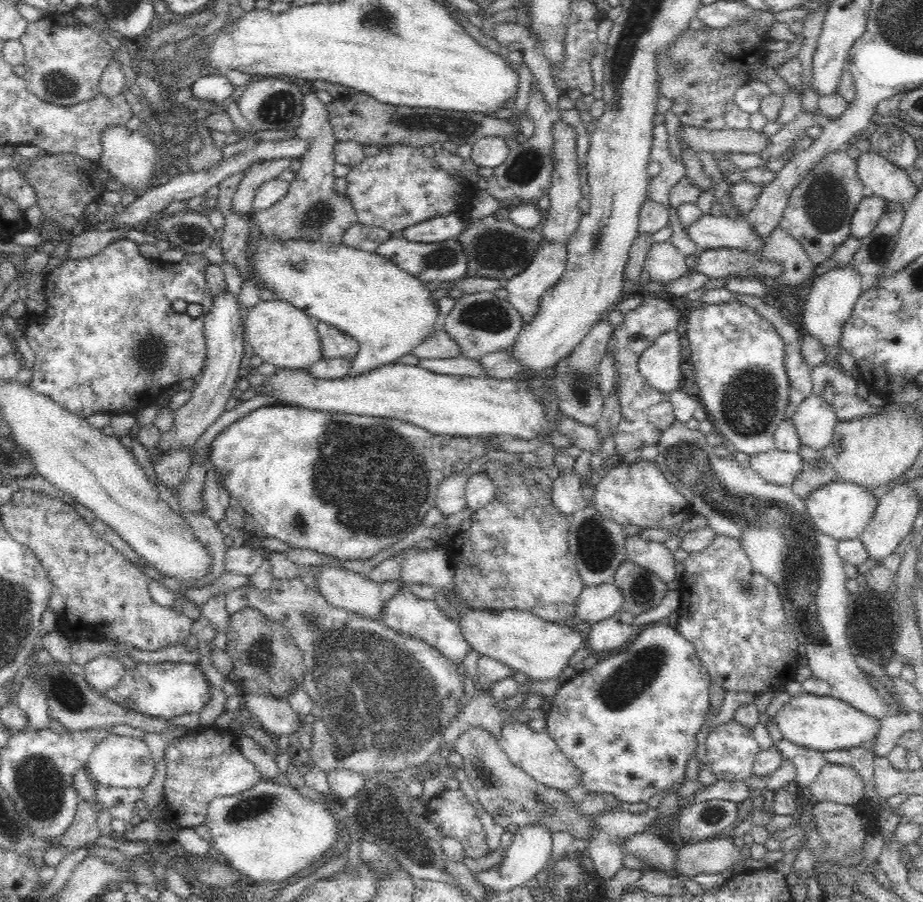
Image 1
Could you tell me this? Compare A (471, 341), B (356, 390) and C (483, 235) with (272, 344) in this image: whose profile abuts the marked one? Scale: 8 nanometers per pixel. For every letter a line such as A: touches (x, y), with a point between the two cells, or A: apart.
A: apart
B: touches (291, 369)
C: apart

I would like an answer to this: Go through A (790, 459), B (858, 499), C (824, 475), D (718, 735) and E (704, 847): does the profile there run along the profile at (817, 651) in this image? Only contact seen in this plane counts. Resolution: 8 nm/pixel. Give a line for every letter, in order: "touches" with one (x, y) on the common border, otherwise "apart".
A: touches (764, 479)
B: touches (814, 525)
C: touches (795, 493)
D: apart
E: apart

